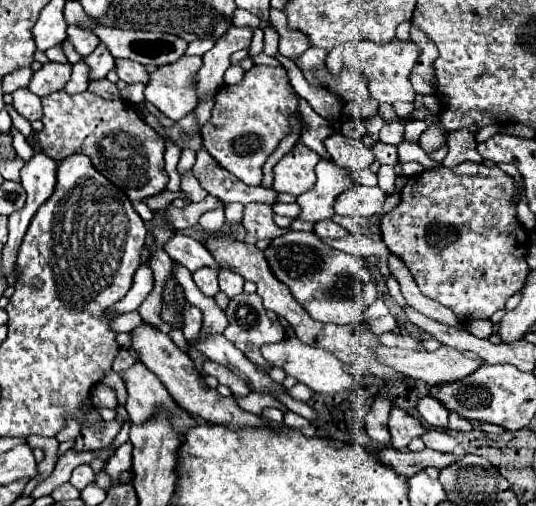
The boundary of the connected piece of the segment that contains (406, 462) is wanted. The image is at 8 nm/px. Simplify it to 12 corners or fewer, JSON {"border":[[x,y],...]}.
{"border":[[386,448],[378,460],[410,478],[428,466],[442,470],[458,456],[430,448],[402,452]]}

